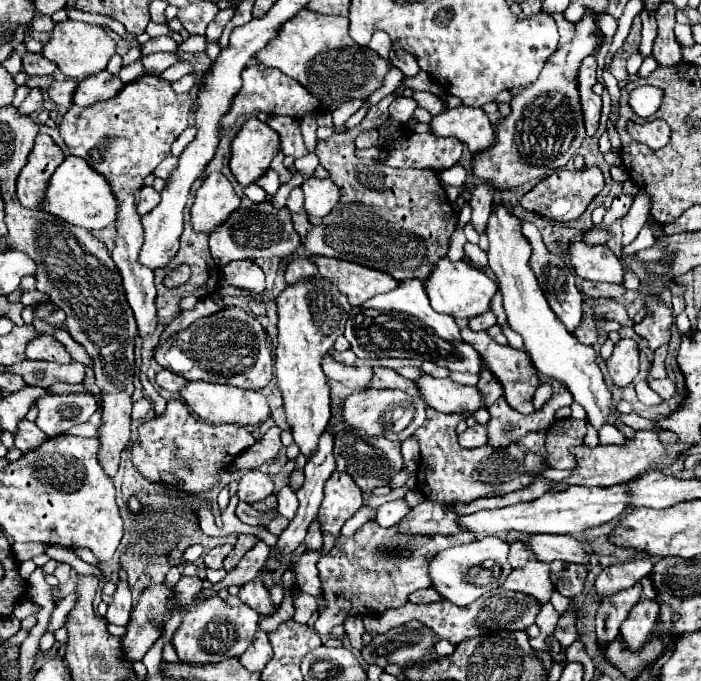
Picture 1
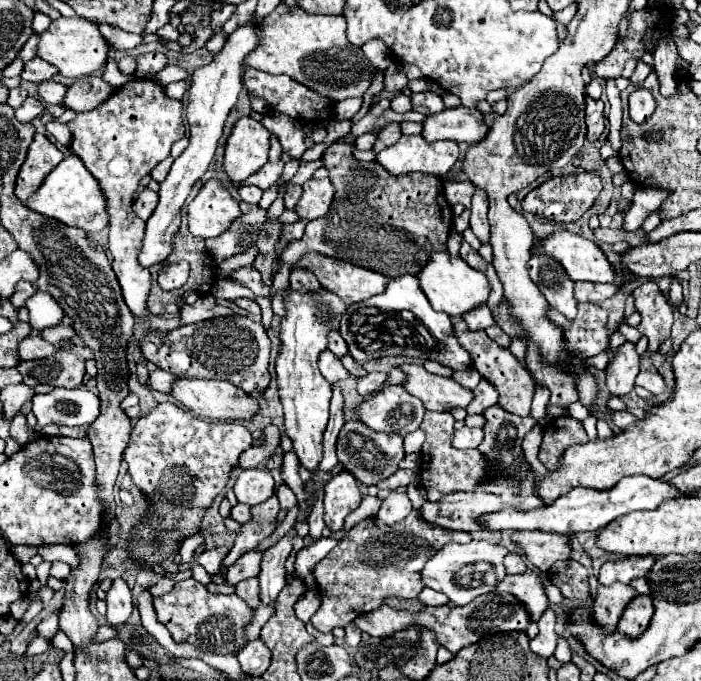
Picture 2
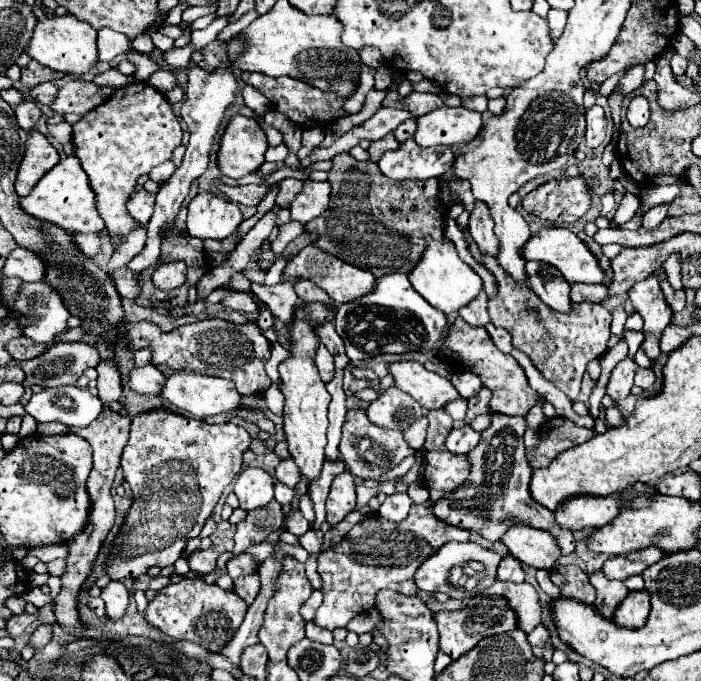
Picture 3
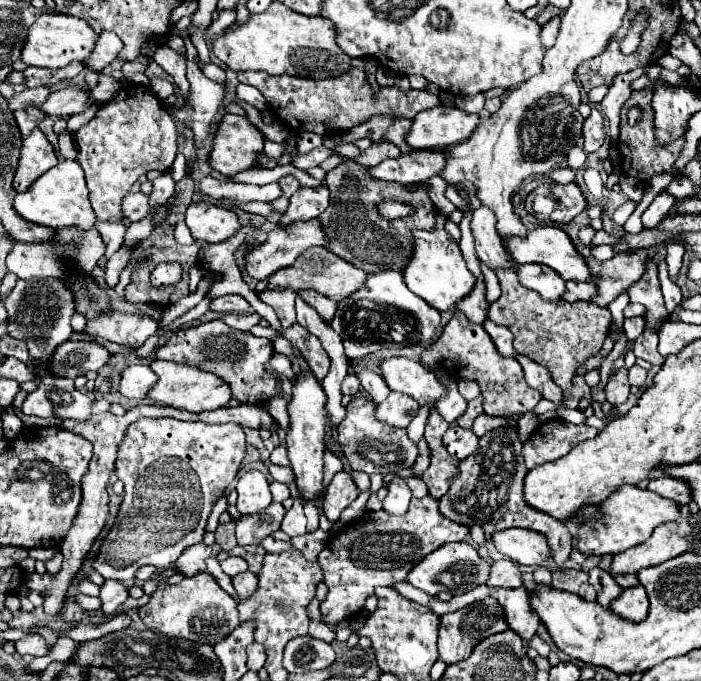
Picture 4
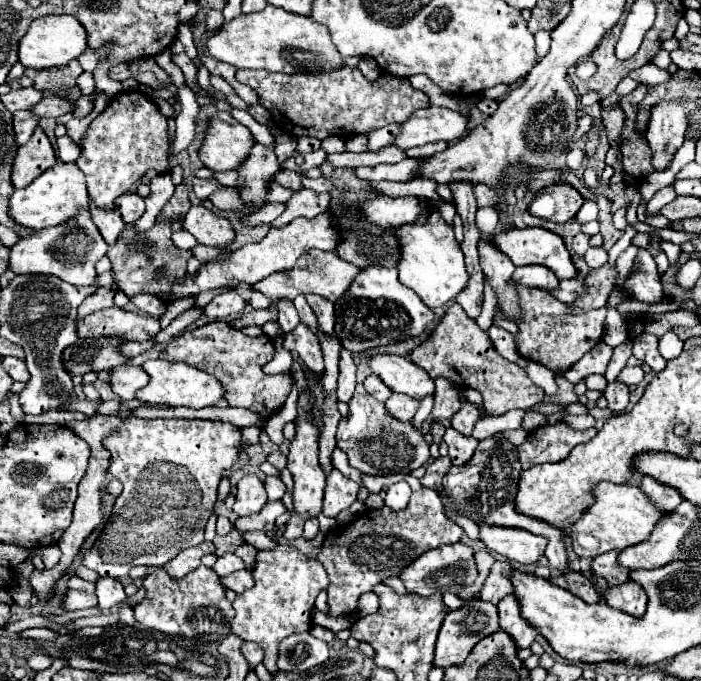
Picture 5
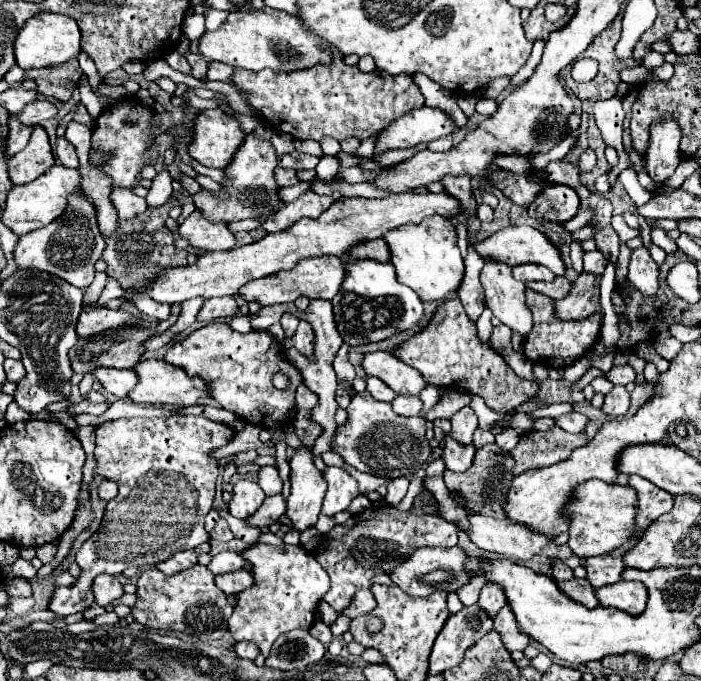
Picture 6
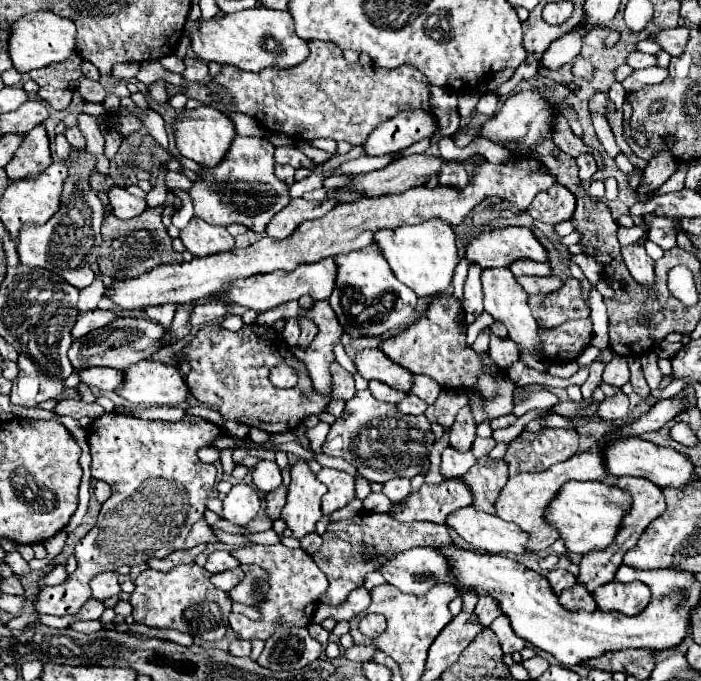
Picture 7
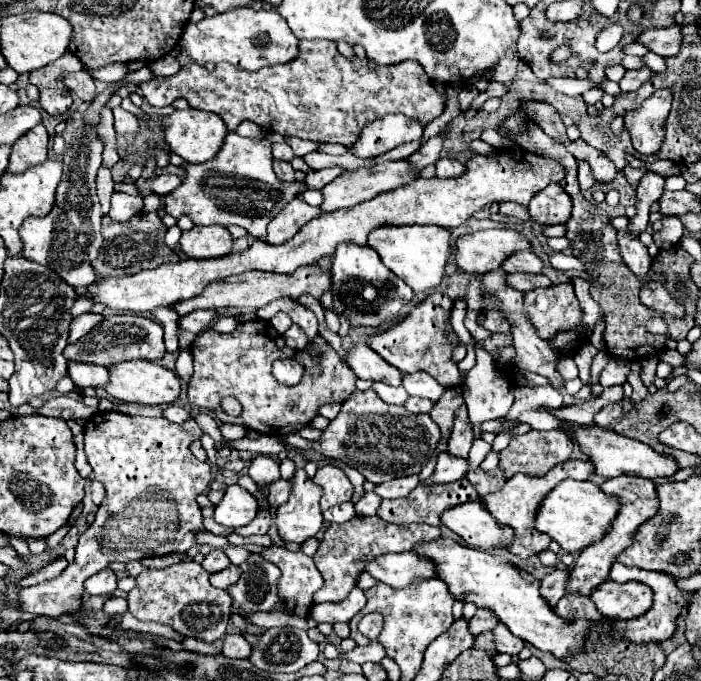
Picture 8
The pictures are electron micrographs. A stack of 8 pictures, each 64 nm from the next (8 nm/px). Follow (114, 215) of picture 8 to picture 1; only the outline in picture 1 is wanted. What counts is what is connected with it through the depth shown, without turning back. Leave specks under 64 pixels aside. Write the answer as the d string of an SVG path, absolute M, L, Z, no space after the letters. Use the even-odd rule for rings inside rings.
M144 186L140 190L140 196L138 196L138 204L136 204L136 210L140 216L146 216L152 208L156 208L156 204L160 202L160 194L152 188L152 186Z

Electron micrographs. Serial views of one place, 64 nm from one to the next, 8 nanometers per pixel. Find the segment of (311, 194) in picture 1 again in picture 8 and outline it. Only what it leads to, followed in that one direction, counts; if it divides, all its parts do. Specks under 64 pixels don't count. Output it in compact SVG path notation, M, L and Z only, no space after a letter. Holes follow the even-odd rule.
M302 198L292 200L290 204L284 206L284 210L280 214L276 214L272 218L272 222L268 224L268 234L264 236L264 242L268 244L284 244L286 240L290 240L306 222L310 222L312 218L320 216L318 206L308 206Z

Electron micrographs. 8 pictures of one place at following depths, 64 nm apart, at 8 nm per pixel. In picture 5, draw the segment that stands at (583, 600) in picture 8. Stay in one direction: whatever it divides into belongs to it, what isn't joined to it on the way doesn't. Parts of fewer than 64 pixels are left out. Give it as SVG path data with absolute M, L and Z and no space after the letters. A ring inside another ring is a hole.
M580 572L556 574L554 578L550 578L550 582L556 584L556 586L560 586L560 588L564 588L564 590L568 590L568 592L572 592L572 594L578 596L580 600L584 600L586 604L596 604L596 602L600 602L600 596L598 596L594 584L592 584L586 576L582 576Z

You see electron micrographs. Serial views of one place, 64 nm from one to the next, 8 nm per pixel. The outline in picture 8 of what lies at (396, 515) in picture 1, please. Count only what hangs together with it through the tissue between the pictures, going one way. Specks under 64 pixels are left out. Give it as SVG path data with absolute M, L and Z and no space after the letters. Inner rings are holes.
M414 474L414 476L404 476L404 478L400 478L400 480L390 480L390 482L384 482L384 484L376 484L374 492L376 492L380 498L390 498L390 500L394 500L394 498L404 498L404 496L408 496L418 484L420 484L420 480L418 480L418 476Z

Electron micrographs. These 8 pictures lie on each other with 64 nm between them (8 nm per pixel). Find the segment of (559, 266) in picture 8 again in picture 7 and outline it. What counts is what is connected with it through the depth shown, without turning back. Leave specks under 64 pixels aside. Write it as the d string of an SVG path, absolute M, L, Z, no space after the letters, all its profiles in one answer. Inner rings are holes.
M584 254L570 256L570 258L568 258L568 266L570 266L570 264L578 264L580 270L586 274L586 278L588 278L592 284L596 284L596 282L602 278L602 266L600 266L594 258L590 258L590 256L584 256Z

